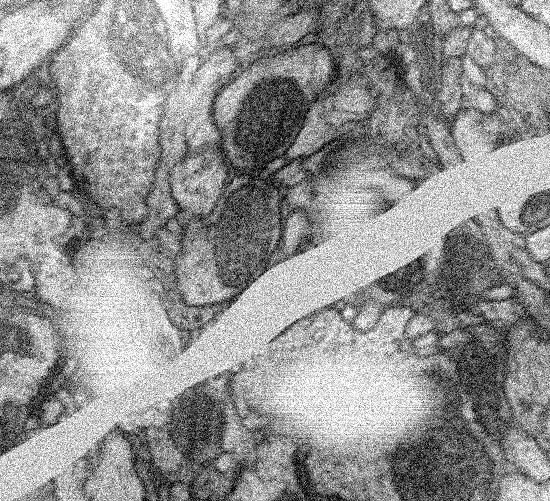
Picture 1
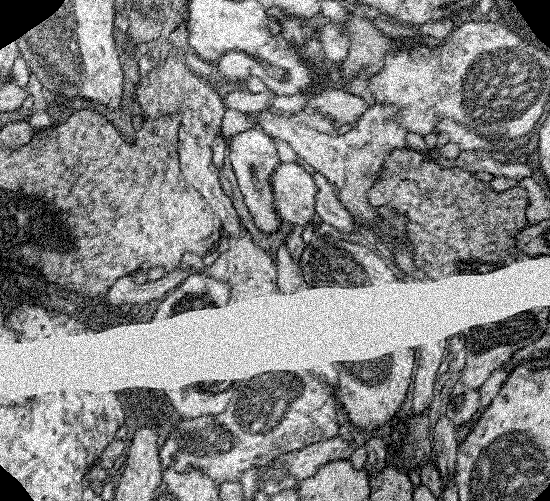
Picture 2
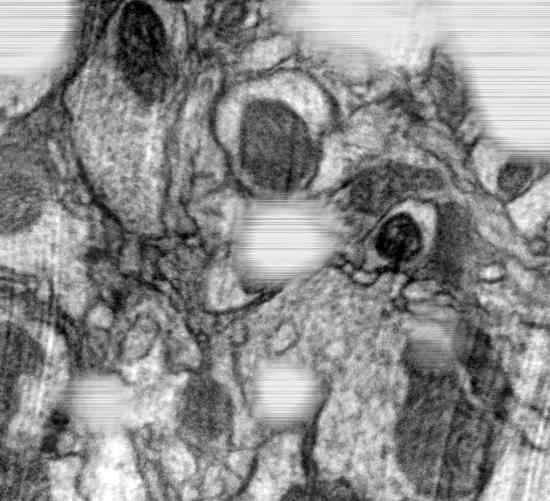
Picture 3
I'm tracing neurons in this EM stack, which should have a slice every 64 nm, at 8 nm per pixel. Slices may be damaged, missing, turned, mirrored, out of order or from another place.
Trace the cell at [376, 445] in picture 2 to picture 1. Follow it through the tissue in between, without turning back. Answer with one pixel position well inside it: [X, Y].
[370, 27]

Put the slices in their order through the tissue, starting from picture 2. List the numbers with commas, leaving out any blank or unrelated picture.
2, 3, 1

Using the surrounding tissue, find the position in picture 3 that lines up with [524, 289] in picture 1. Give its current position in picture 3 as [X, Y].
[511, 270]

